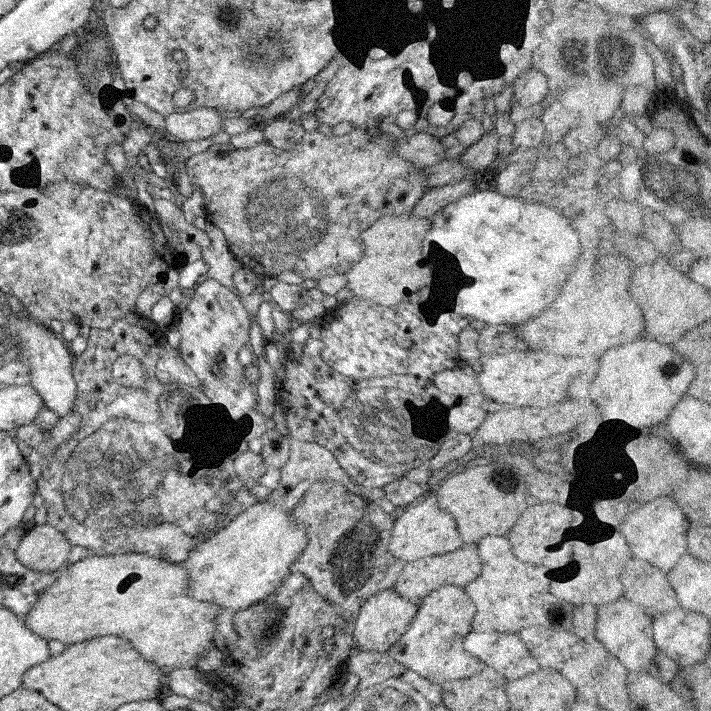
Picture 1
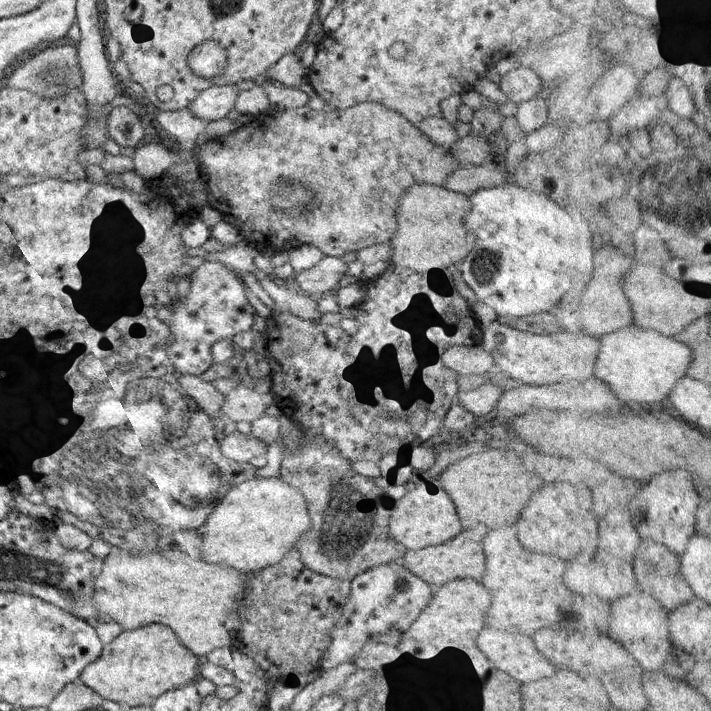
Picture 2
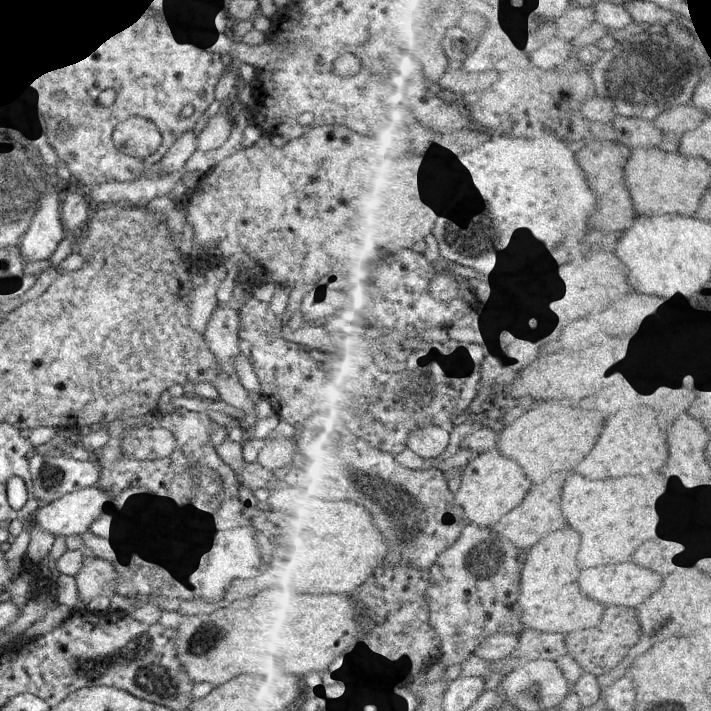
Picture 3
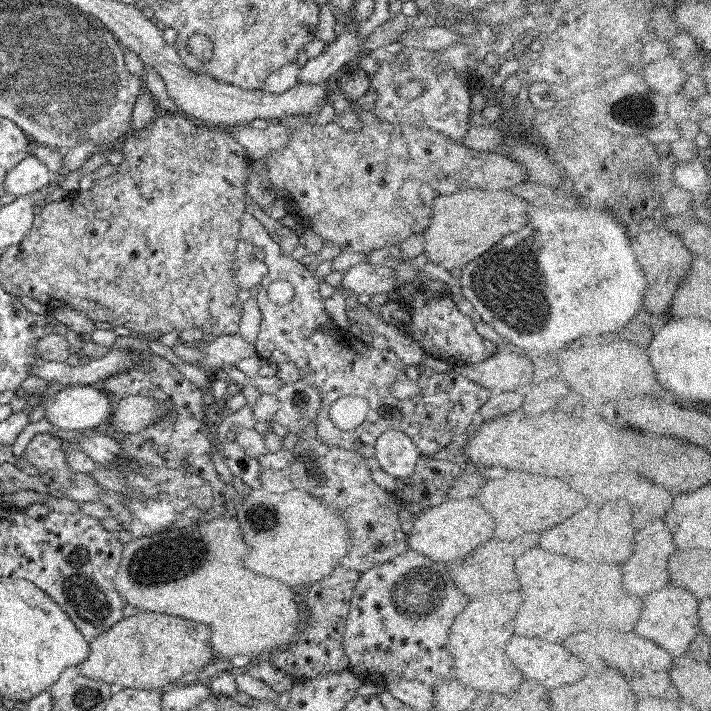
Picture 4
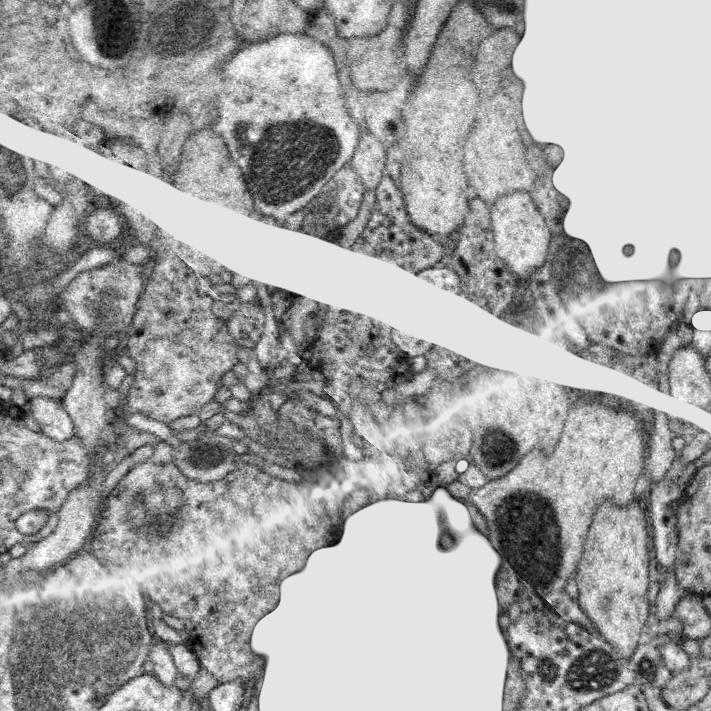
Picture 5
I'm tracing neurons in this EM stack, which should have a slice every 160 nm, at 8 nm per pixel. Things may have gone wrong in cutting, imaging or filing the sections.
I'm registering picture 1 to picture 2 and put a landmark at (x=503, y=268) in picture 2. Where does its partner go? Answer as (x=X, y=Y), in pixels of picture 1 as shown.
(x=490, y=287)

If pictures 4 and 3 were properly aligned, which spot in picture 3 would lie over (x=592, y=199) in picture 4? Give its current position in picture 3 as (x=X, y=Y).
(x=534, y=123)

